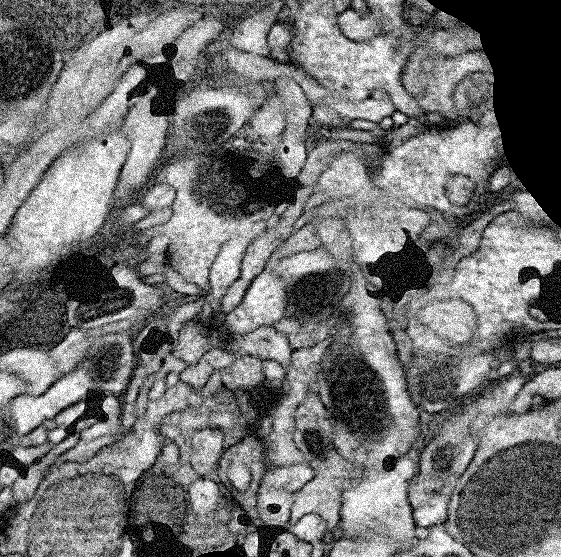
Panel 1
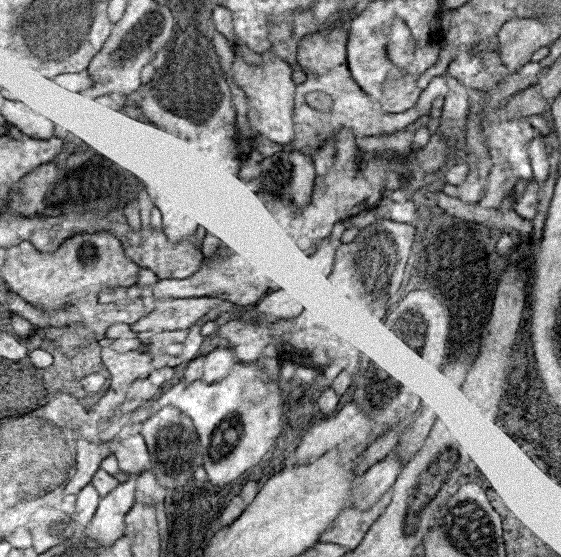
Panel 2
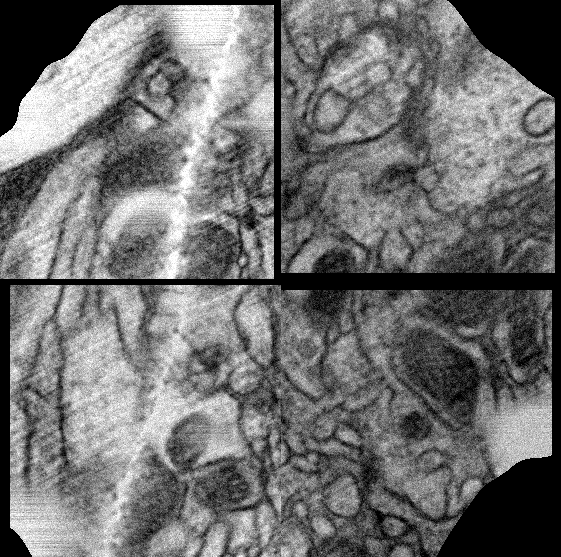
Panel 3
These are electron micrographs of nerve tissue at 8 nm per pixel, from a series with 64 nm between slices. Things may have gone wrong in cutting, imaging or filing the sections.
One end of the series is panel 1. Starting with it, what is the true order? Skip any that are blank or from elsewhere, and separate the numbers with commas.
1, 3, 2

